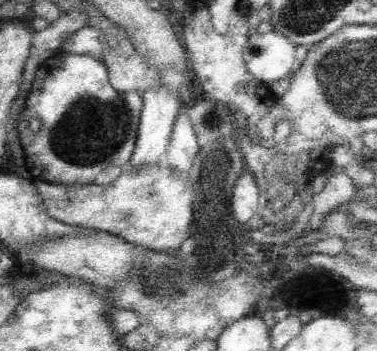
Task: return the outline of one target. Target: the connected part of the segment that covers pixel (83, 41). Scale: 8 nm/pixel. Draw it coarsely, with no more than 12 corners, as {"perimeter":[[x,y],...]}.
{"perimeter":[[93,26],[67,35],[56,52],[103,57],[103,34]]}

